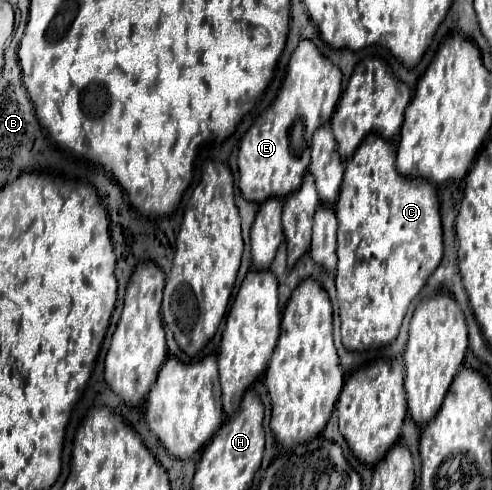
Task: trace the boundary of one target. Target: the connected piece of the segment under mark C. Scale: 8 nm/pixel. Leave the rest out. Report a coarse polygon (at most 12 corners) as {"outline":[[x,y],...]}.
{"outline":[[367,135],[335,203],[341,339],[395,341],[439,199]]}

